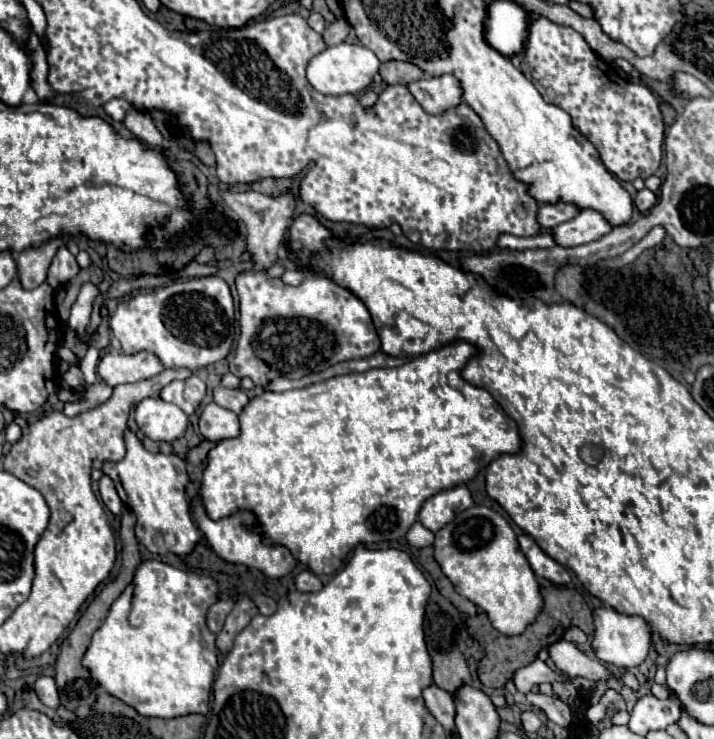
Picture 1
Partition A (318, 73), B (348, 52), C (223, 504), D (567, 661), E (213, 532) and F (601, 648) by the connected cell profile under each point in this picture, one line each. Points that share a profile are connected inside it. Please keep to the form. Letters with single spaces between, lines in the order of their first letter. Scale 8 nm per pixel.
A B
C
D
E
F

